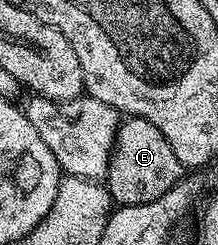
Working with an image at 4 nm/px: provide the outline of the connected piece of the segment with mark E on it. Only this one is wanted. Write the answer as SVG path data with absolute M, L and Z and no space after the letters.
M130 116L118 123L117 140L113 144L107 177L107 187L114 205L155 202L155 198L163 198L163 194L167 194L167 190L171 190L182 175L179 158L175 158L171 146L167 146L167 138L163 138L163 134L159 134L151 122Z

